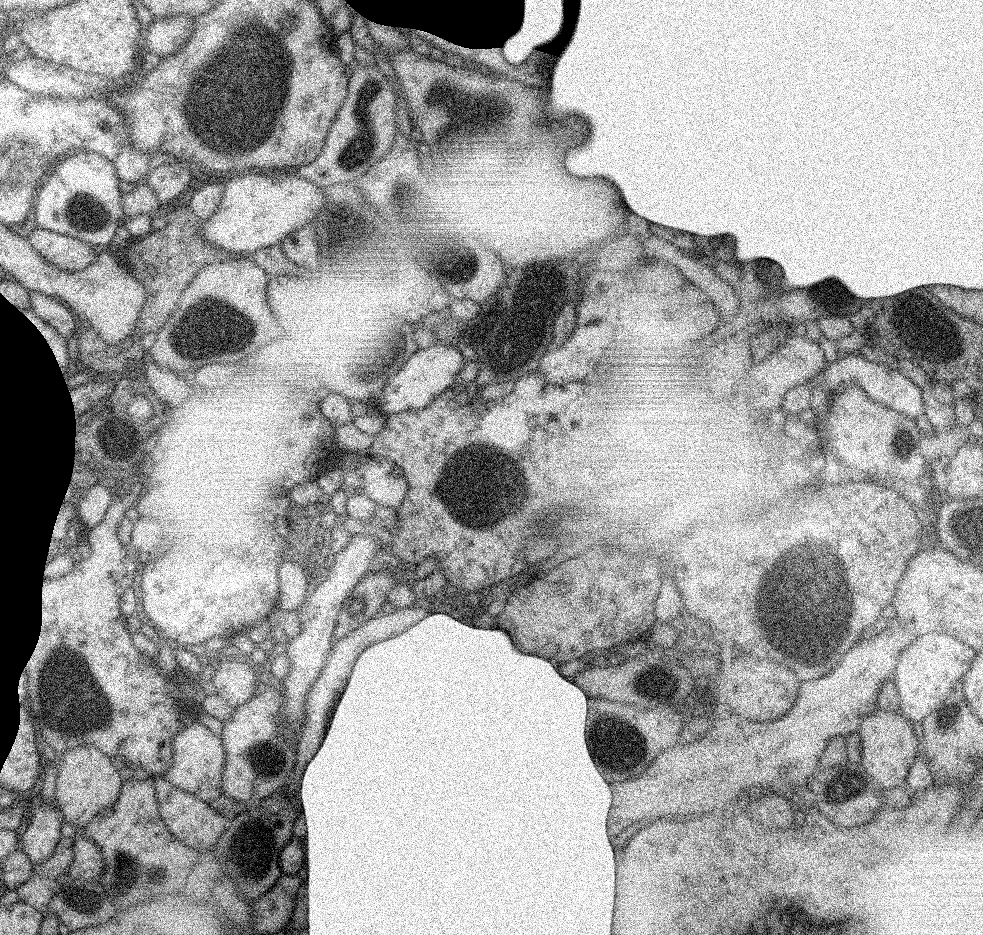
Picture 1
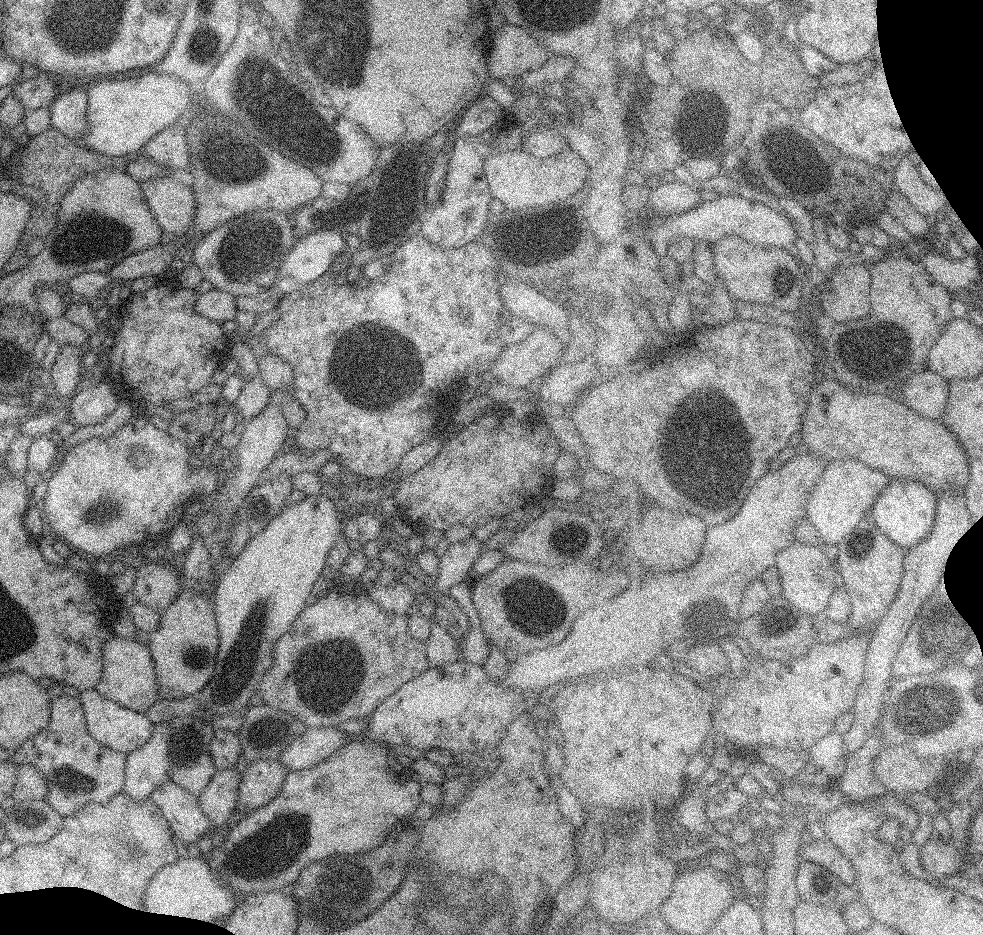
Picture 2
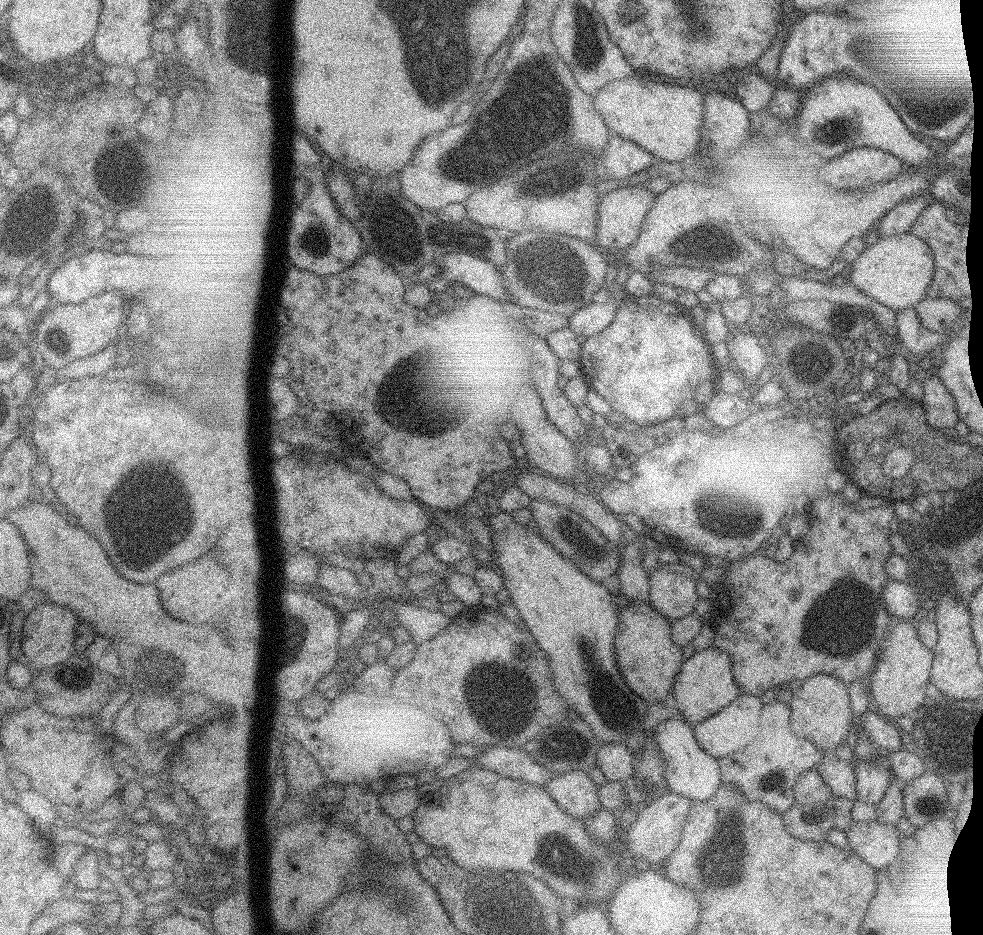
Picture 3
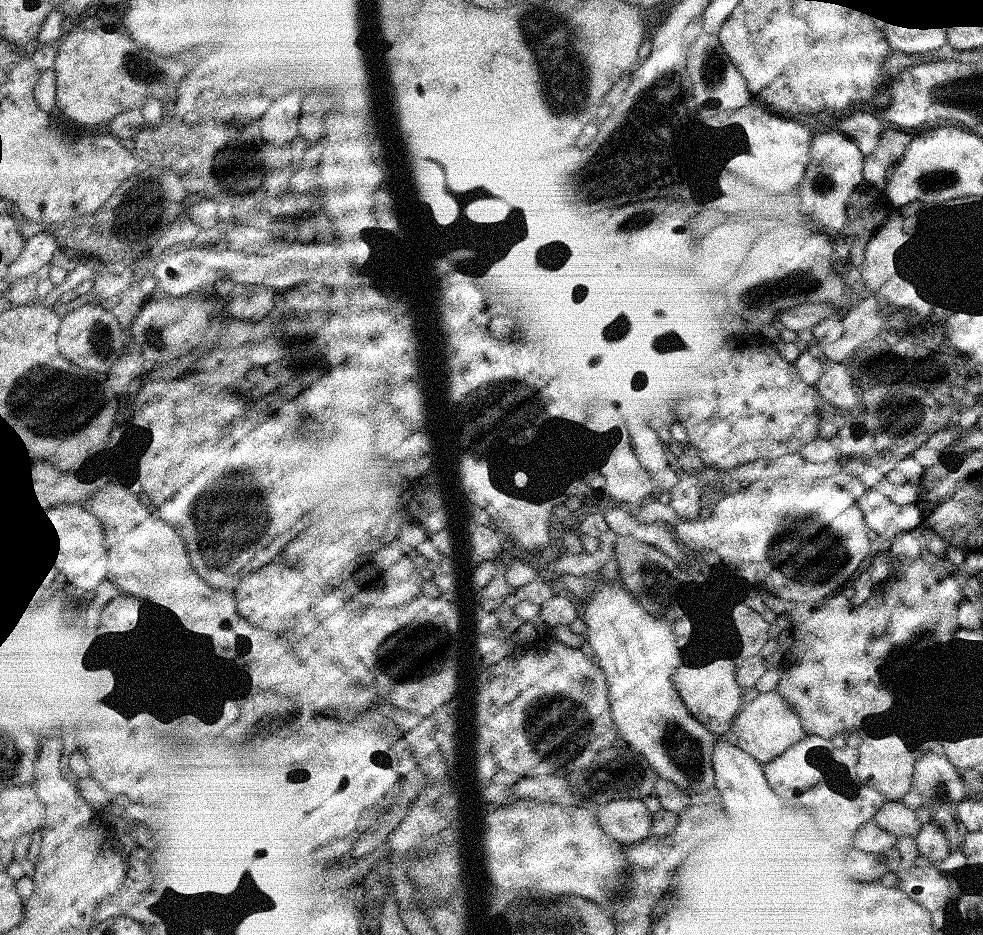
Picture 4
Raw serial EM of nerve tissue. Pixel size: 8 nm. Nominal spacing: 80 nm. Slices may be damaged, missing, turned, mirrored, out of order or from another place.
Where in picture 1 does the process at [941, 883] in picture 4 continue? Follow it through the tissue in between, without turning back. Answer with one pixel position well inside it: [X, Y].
[13, 926]

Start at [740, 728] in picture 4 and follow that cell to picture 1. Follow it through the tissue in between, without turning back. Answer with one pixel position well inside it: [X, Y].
[198, 756]

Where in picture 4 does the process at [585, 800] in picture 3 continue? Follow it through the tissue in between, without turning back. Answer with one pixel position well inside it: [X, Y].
[626, 820]

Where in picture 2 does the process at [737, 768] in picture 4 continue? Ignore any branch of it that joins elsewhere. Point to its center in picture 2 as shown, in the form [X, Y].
[150, 766]

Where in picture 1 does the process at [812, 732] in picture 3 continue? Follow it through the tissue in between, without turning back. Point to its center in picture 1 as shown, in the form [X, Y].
[87, 781]

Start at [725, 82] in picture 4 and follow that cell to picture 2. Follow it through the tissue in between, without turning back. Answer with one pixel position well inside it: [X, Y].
[209, 26]

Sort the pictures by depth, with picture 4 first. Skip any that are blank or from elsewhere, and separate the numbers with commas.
4, 3, 2, 1

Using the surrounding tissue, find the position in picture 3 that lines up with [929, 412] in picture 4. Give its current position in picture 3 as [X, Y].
[832, 366]

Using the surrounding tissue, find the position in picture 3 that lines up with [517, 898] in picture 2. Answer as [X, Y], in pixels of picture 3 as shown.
[323, 931]

